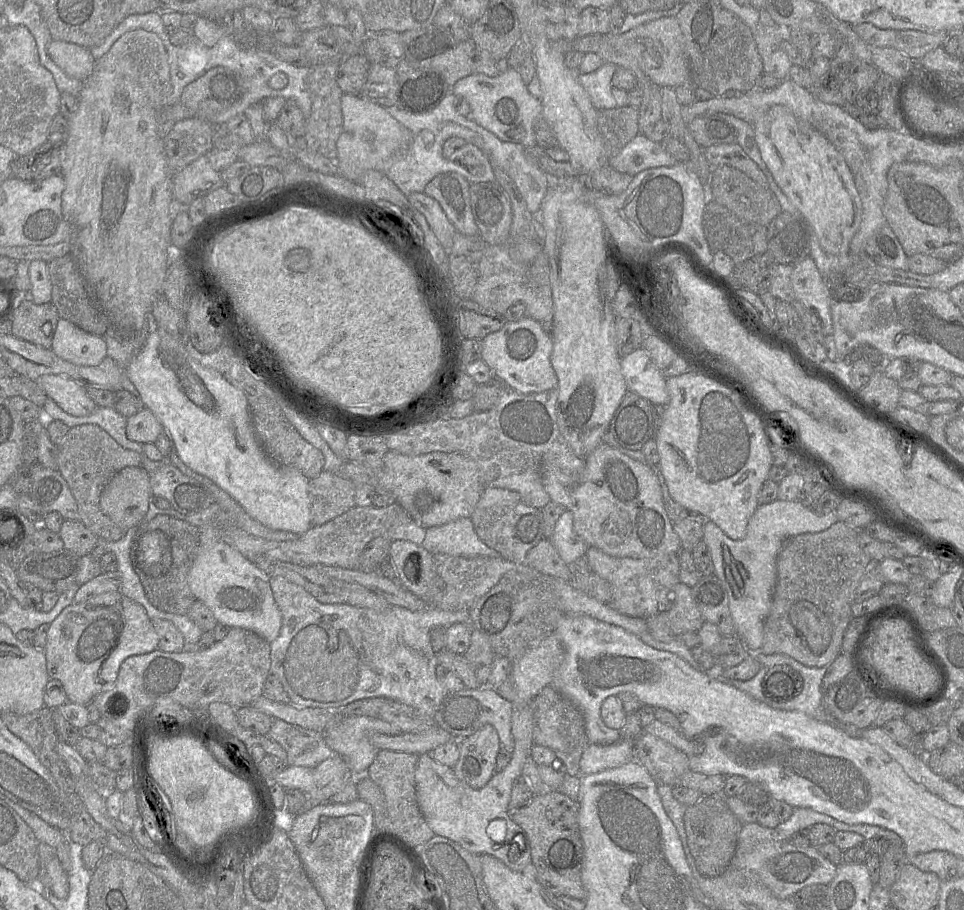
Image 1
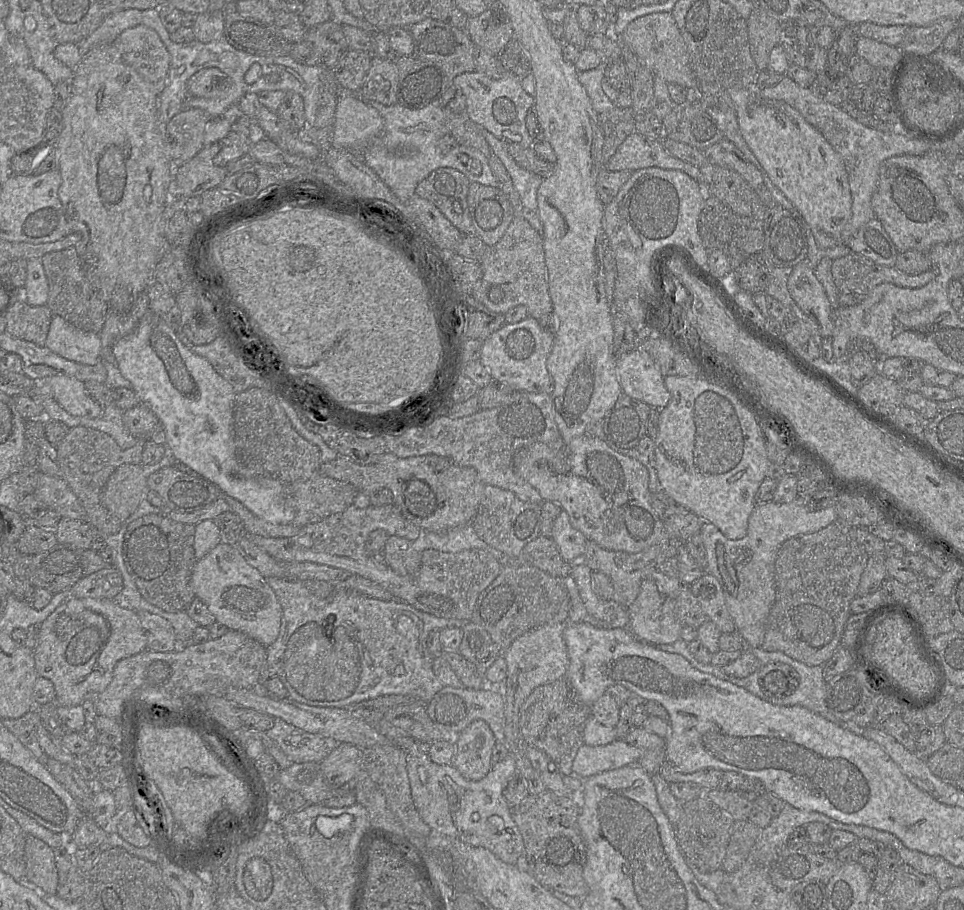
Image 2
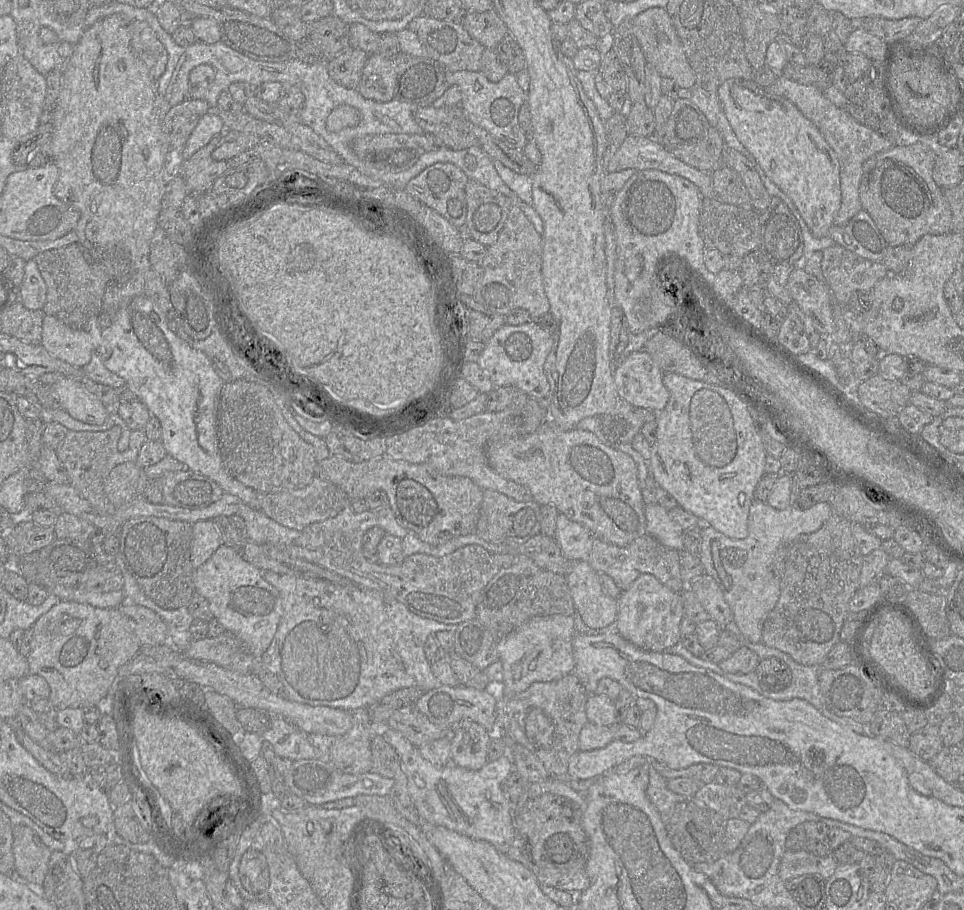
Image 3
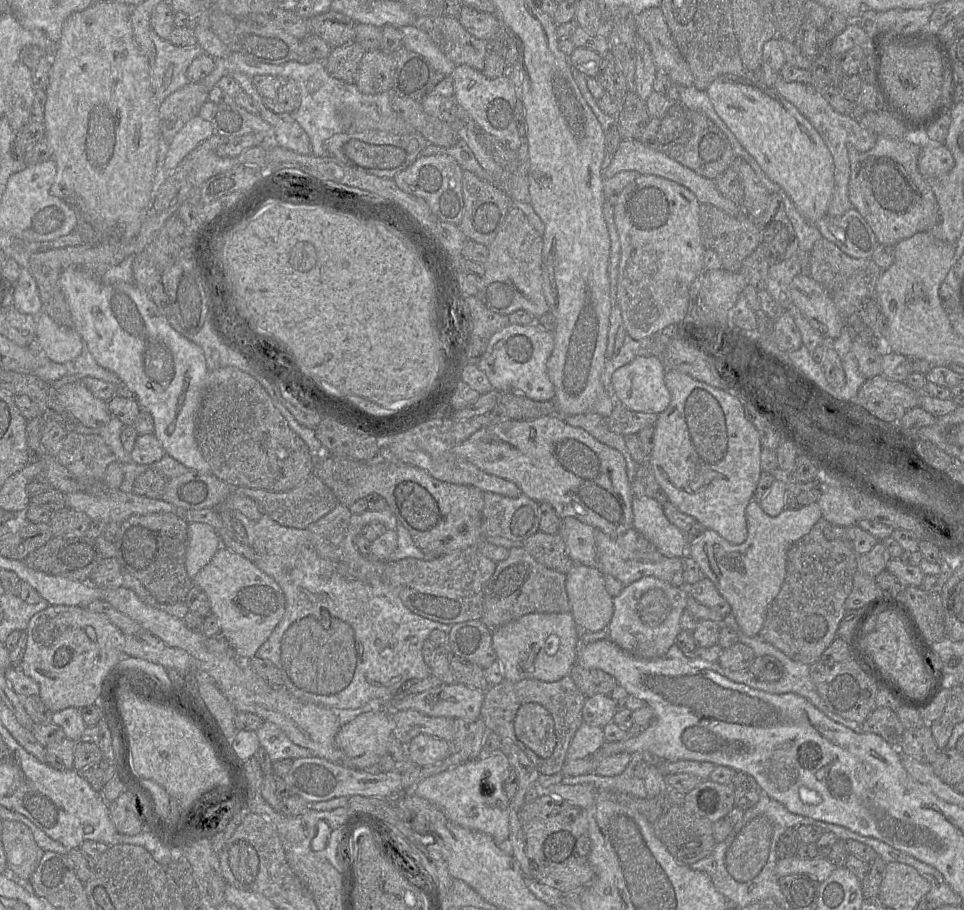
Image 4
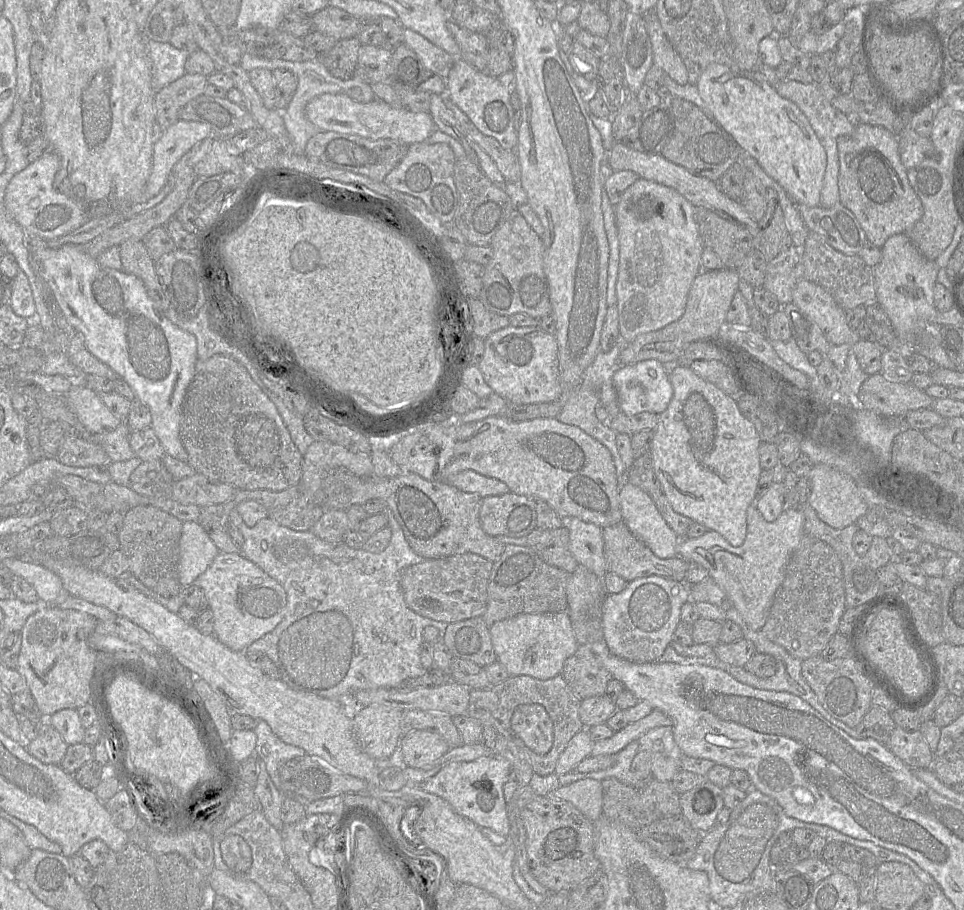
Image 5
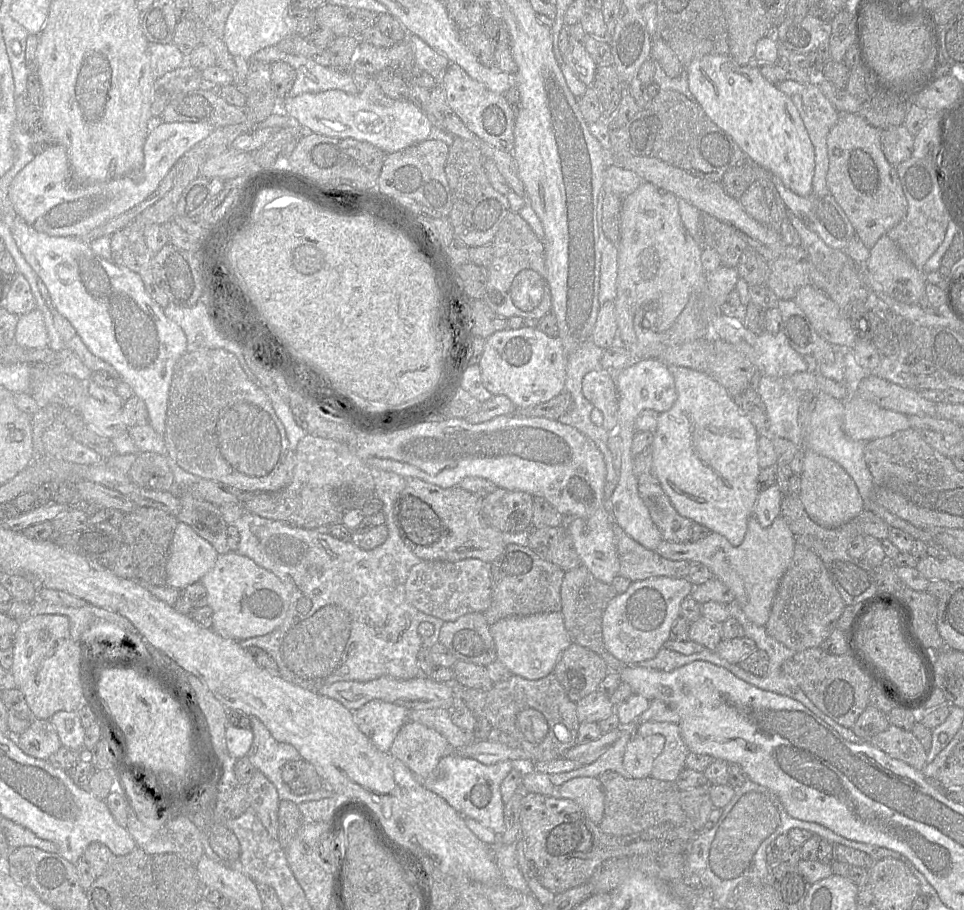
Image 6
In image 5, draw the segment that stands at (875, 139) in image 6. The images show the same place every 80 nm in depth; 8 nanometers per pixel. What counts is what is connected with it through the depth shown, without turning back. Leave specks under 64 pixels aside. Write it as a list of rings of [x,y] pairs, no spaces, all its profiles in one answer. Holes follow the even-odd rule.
[[[856,123],[851,136],[837,138],[839,202],[850,210],[870,244],[881,248],[887,239],[910,230],[923,216],[923,206],[909,184],[896,135],[878,126]]]

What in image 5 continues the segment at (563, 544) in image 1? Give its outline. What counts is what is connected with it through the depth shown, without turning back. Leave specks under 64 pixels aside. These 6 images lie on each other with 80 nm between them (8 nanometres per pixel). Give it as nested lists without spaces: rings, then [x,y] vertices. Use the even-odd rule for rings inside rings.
[[[579,518],[565,520],[569,530],[570,551],[580,564],[600,578],[608,573],[604,554],[603,529]]]

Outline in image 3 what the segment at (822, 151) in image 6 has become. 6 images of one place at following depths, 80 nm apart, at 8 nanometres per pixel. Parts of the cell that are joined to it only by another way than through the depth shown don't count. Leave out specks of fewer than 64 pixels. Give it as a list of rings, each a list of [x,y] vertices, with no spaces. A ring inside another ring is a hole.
[[[778,75],[777,80],[771,86],[763,88],[790,101],[806,119],[815,125],[827,144],[836,153],[840,166],[841,205],[834,218],[833,225],[846,225],[850,219],[862,210],[859,186],[864,162],[877,153],[887,151],[895,144],[891,139],[858,123],[844,110],[836,107],[814,85],[798,84],[782,75]]]

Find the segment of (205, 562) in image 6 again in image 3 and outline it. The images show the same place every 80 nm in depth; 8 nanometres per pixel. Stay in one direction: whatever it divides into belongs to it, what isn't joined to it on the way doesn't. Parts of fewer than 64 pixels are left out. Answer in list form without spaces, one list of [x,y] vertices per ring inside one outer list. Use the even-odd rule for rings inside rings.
[[[211,520],[192,524],[191,563],[194,569],[204,564],[223,544],[221,535]]]

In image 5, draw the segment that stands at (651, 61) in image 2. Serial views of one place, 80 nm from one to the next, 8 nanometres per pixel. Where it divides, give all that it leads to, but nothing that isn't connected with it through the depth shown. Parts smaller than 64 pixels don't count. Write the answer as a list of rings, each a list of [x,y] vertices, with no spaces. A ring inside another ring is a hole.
[[[653,11],[645,14],[643,17],[652,45],[653,64],[658,66],[678,84],[687,84],[688,73],[686,66],[667,38],[656,14]]]

